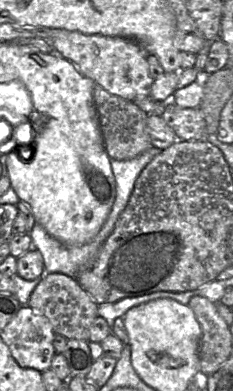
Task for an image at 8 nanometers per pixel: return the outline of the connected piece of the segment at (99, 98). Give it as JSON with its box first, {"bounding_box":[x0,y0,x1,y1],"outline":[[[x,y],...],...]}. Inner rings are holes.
{"bounding_box":[93,84,153,159],"outline":[[[98,84],[94,85],[93,99],[99,117],[104,146],[111,159],[133,159],[153,147],[147,132],[149,114],[141,110],[133,101],[113,95]]]}

